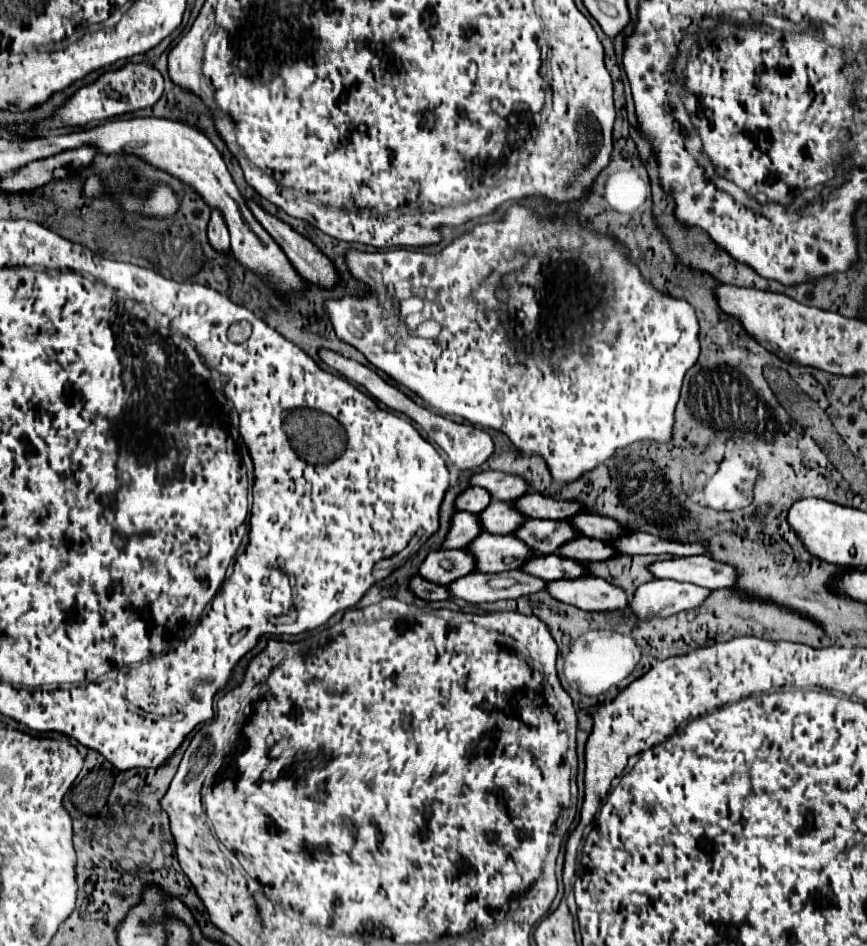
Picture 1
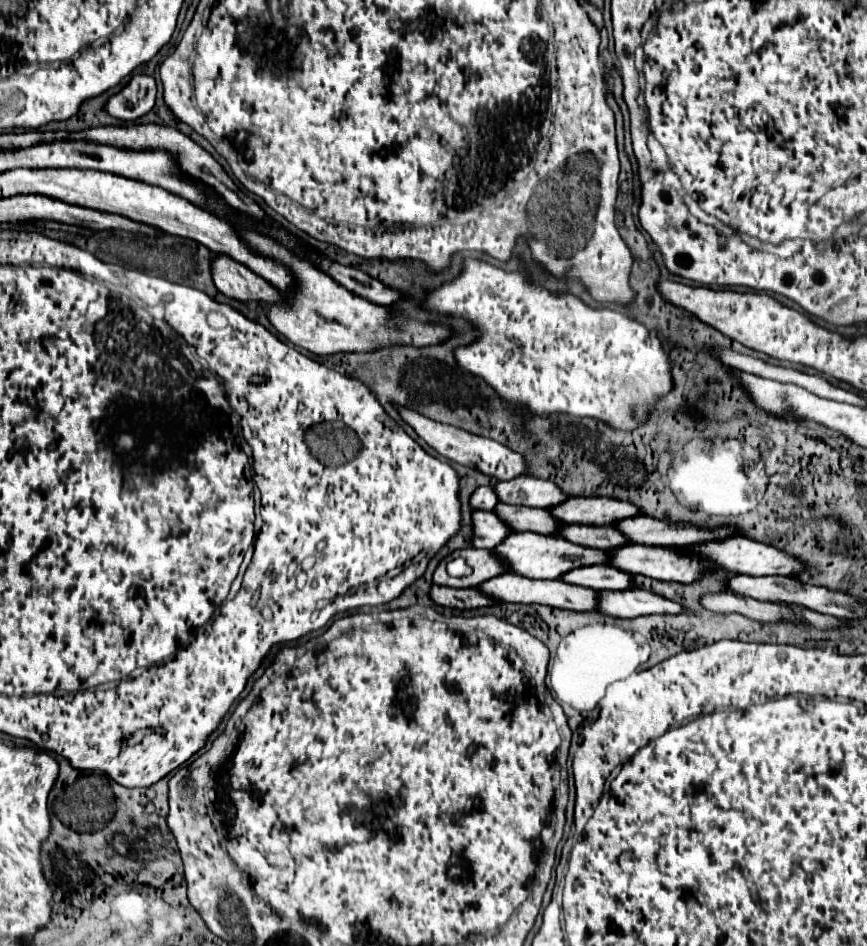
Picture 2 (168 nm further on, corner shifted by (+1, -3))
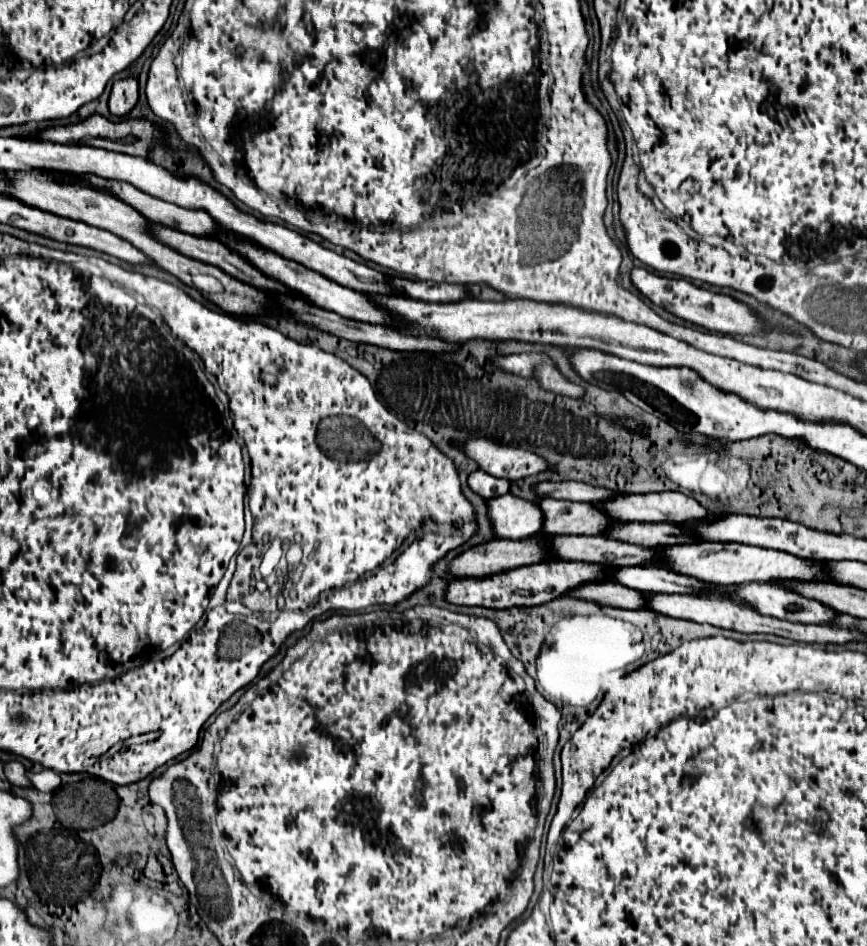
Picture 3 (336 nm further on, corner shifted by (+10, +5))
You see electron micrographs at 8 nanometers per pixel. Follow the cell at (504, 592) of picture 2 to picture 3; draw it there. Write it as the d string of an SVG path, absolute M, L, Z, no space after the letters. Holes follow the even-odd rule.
M591 582L581 588L575 588L569 592L569 596L591 600L603 606L613 606L613 608L625 608L625 610L643 610L645 608L645 596L643 592L637 592L633 588L625 588L623 584L617 582Z

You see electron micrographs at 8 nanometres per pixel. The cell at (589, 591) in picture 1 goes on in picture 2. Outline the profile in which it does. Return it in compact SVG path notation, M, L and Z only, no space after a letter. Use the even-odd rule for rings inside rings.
M630 588L626 592L600 592L596 610L614 618L636 618L660 612L682 612L682 606L656 596L650 590Z

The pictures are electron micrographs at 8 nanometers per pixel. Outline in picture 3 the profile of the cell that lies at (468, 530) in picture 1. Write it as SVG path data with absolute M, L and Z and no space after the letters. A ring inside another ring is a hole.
M513 494L491 498L489 518L499 538L527 538L543 530L543 512L537 502L517 498Z

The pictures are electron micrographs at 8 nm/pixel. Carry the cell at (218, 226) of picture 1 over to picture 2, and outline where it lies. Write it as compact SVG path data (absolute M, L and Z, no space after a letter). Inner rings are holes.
M216 254L212 260L212 280L216 288L240 302L270 304L280 298L280 292L266 280L258 278L250 268L230 260L226 254Z

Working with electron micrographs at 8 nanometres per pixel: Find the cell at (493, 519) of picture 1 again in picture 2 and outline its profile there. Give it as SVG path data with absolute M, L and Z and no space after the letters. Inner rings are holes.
M498 504L494 508L498 516L502 516L504 524L512 532L536 532L536 534L556 534L560 524L550 516L548 510L540 508L528 508L528 506L510 506L510 504Z

